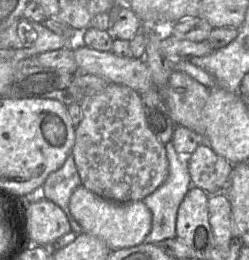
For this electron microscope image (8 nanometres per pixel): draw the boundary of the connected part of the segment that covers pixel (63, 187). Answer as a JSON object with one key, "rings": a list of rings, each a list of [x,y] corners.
{"rings":[[[72,154],[68,155],[63,165],[50,173],[42,185],[43,195],[59,206],[67,216],[73,232],[80,234],[81,225],[75,220],[69,208],[69,199],[73,191],[81,185],[77,167]]]}

